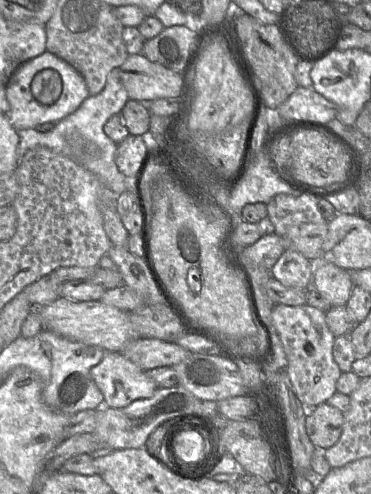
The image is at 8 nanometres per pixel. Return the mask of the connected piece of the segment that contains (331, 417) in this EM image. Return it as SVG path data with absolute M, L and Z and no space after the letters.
M327 402L308 409L305 429L315 449L326 450L336 444L343 425L344 413Z

